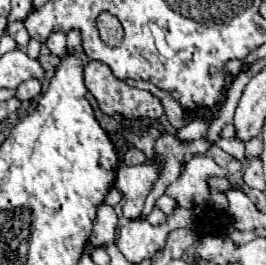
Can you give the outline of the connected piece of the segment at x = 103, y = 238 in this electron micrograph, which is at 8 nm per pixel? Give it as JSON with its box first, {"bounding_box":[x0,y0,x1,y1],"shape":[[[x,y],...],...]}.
{"bounding_box":[91,205,117,247],"shape":[[[99,205],[97,207],[97,217],[93,223],[93,233],[91,233],[91,243],[95,247],[103,243],[113,243],[115,239],[115,227],[117,227],[117,215],[115,209],[109,205]]]}

